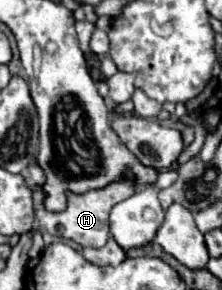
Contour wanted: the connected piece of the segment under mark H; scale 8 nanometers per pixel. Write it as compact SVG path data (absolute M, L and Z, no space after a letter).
M34 160L30 166L30 172L26 176L26 184L32 190L32 198L34 198L34 218L38 222L40 228L44 228L50 236L54 238L66 238L66 240L74 240L76 244L80 244L82 248L92 246L92 248L102 248L106 244L106 240L110 238L110 230L108 230L108 214L112 210L114 204L126 200L128 196L132 196L136 192L136 178L130 170L126 170L122 180L110 182L104 188L96 188L96 190L88 190L86 194L74 194L74 192L66 192L66 208L62 212L50 212L44 208L44 186L46 176L44 170L38 166L38 162Z

